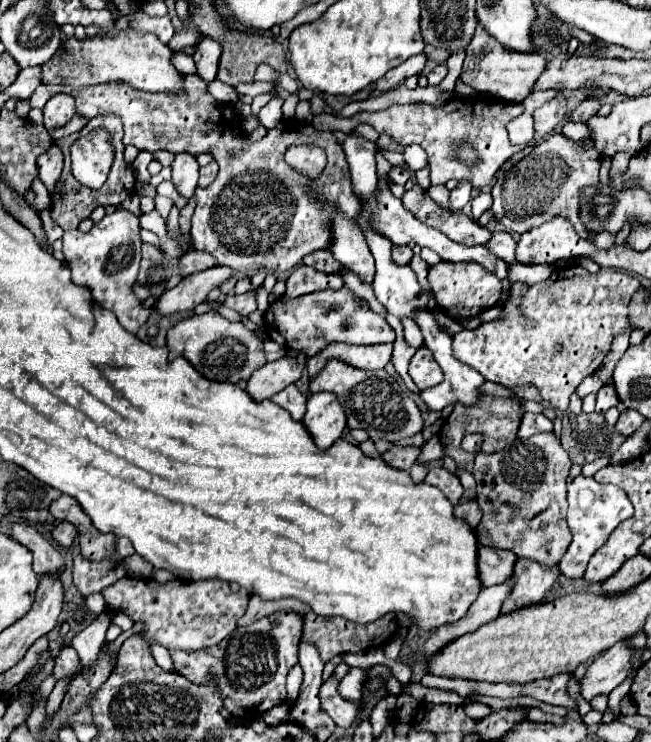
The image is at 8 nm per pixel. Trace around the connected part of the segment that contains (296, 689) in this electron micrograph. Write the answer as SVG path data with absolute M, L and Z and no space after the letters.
M300 664L292 666L292 670L288 672L288 702L294 702L300 694L300 678L302 678L302 670Z

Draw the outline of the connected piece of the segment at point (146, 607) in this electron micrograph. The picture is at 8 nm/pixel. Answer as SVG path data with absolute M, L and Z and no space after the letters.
M122 578L102 590L107 608L128 614L134 622L144 622L146 628L142 636L150 644L152 638L166 648L178 650L200 650L222 642L236 628L238 618L248 606L248 592L240 588L232 592L228 582L218 578L184 582L174 580L168 584L158 584L156 580L136 580Z

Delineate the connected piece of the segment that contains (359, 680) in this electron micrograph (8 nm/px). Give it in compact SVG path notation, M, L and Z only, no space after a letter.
M350 668L348 674L338 682L338 692L342 694L342 698L348 700L360 700L362 698L362 686L366 682L366 670L360 668Z

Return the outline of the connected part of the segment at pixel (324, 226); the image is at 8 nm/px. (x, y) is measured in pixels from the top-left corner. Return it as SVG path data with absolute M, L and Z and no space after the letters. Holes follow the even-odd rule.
M196 74L184 76L184 90L176 94L150 94L128 86L126 82L106 82L100 86L86 86L86 88L70 88L70 86L50 86L40 84L36 92L30 96L32 108L44 108L48 98L54 94L64 92L76 98L78 114L86 116L88 120L102 114L118 114L124 122L124 146L132 144L138 150L168 150L168 152L188 152L188 154L212 154L220 166L218 178L208 188L196 188L196 210L192 216L192 240L196 250L210 252L222 266L228 266L236 272L250 272L250 270L272 270L272 272L286 272L292 270L302 262L302 258L316 250L326 250L332 244L330 222L328 216L320 210L322 202L330 202L340 208L346 218L356 222L356 214L360 214L360 198L352 194L348 162L344 158L342 144L332 132L318 132L306 122L296 120L282 120L278 122L268 134L258 140L250 142L248 134L242 128L242 118L234 112L232 106L218 104L206 88L206 82ZM294 144L318 144L328 154L328 164L318 180L306 182L302 174L292 170L284 162L284 152L288 146Z

